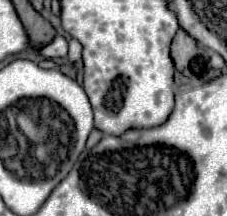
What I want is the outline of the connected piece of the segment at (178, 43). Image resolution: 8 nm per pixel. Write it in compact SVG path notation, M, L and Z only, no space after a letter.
M177 30L177 36L171 44L171 56L173 56L179 72L183 72L185 76L191 76L193 74L189 68L191 60L195 56L203 56L203 54L205 54L205 48L195 38L191 38L185 30Z

